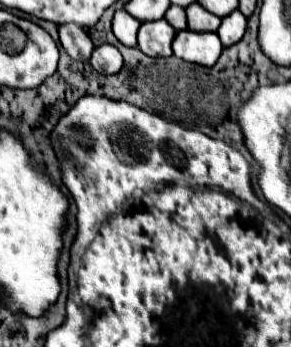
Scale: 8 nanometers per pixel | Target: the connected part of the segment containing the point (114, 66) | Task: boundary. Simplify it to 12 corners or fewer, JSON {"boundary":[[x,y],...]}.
{"boundary":[[113,45],[95,47],[91,67],[103,75],[121,69],[123,57]]}

